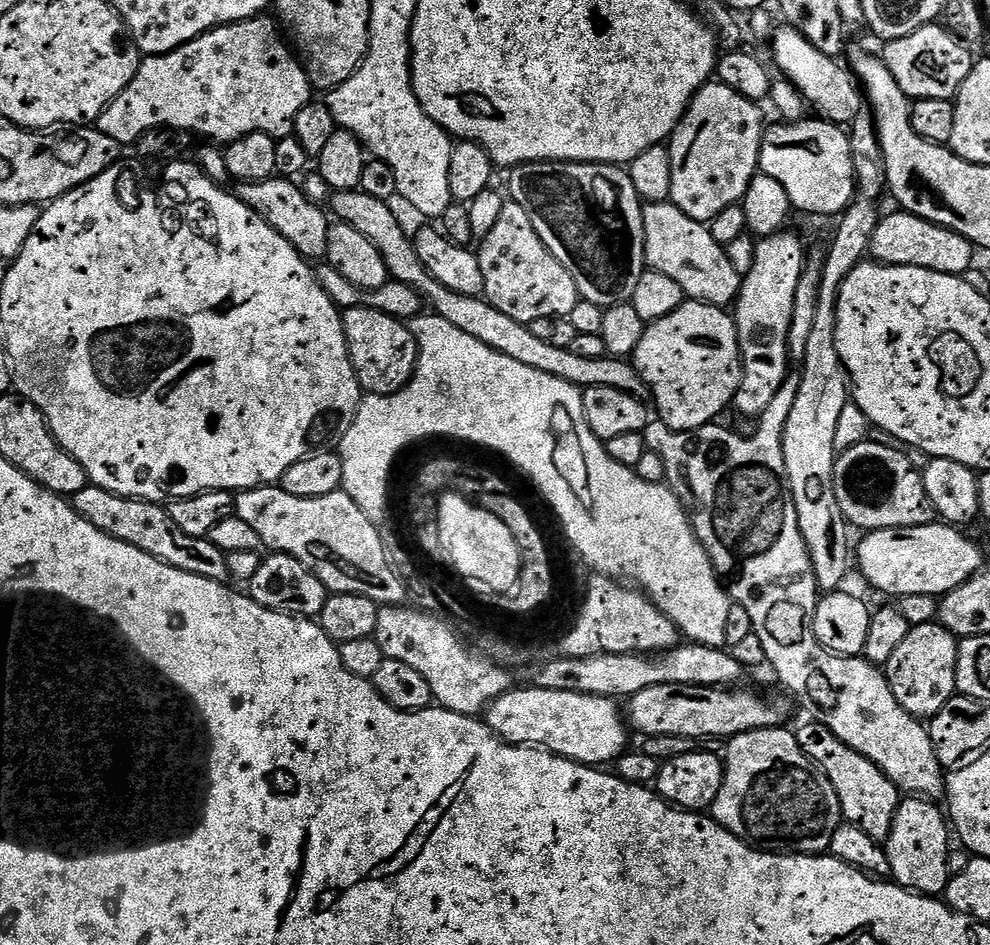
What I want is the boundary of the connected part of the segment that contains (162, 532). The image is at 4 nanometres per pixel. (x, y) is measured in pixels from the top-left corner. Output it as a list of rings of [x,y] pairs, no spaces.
[[[89,486],[78,495],[71,497],[70,503],[76,512],[92,526],[98,526],[106,534],[126,542],[130,546],[138,546],[146,554],[158,558],[163,564],[174,566],[178,570],[186,570],[190,574],[198,574],[202,578],[219,580],[229,579],[228,557],[210,542],[207,536],[186,534],[186,530],[178,527],[178,522],[170,518],[167,507],[151,500],[133,500],[131,496],[119,496],[105,488]]]

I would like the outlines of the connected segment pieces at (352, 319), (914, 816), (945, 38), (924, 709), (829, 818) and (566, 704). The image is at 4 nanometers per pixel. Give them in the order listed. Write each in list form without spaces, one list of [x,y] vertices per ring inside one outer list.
[[[346,308],[342,312],[348,353],[361,389],[374,396],[389,396],[400,392],[412,381],[420,345],[405,321],[373,308]]]
[[[918,796],[901,799],[894,814],[894,826],[886,841],[886,851],[890,858],[891,879],[895,883],[910,892],[939,897],[947,889],[950,879],[948,870],[950,824],[942,808],[936,804],[939,803]]]
[[[936,22],[914,30],[914,34],[906,34],[906,38],[887,41],[883,47],[884,64],[894,74],[898,86],[902,86],[904,93],[912,100],[952,100],[960,91],[962,82],[966,82],[974,63],[974,56],[968,45],[948,31],[947,27]]]
[[[939,622],[931,624],[914,624],[906,634],[905,640],[894,650],[890,662],[886,665],[886,675],[890,682],[890,690],[894,690],[894,698],[898,698],[900,705],[905,708],[911,716],[917,718],[931,718],[950,702],[952,696],[957,695],[956,690],[956,667],[958,666],[958,652],[960,640]]]
[[[787,727],[763,728],[762,730],[754,730],[753,732],[743,732],[737,736],[731,737],[727,741],[728,756],[724,760],[724,781],[722,782],[722,790],[718,790],[718,798],[712,804],[710,815],[726,830],[730,830],[730,834],[734,834],[739,840],[749,842],[760,842],[756,840],[784,840],[782,845],[783,851],[788,854],[824,854],[832,847],[832,839],[834,838],[834,830],[838,830],[838,826],[842,823],[840,815],[840,803],[838,802],[838,794],[834,794],[834,786],[830,786],[830,778],[826,778],[826,774],[820,771],[813,764],[812,759],[798,746],[795,731],[789,730]]]
[[[513,687],[488,705],[486,723],[495,736],[508,744],[543,748],[567,760],[593,766],[611,765],[629,751],[630,728],[621,705],[619,708],[613,697],[527,687]]]

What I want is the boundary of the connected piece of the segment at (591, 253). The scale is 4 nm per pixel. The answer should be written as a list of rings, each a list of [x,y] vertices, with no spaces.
[[[539,160],[529,164],[517,164],[507,173],[511,203],[521,204],[532,215],[538,238],[566,266],[570,278],[574,278],[581,297],[594,302],[602,309],[626,304],[634,298],[638,282],[646,270],[644,263],[644,204],[627,167],[619,164],[587,164],[569,160]]]

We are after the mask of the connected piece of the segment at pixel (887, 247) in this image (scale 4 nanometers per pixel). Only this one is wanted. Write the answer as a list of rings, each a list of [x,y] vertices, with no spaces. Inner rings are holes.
[[[895,210],[881,215],[878,230],[874,230],[874,238],[870,249],[871,259],[881,264],[894,266],[918,266],[926,270],[934,270],[942,274],[963,277],[964,271],[972,264],[974,246],[962,234],[952,228],[943,228],[929,220],[918,218],[903,210]]]

